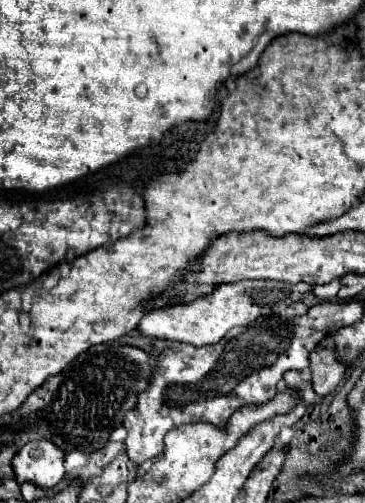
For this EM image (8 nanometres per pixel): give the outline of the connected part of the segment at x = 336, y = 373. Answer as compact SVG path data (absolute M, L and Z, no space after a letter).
M313 350L311 354L311 372L313 372L313 390L319 396L331 394L341 382L345 364L337 362L333 350Z

